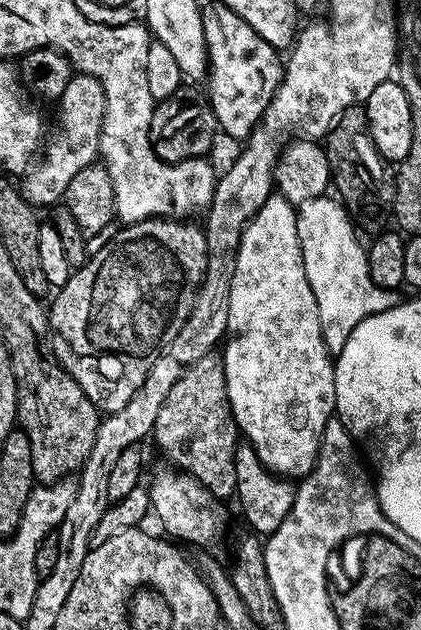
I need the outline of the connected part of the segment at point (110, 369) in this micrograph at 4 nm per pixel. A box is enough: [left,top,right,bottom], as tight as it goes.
[49,219,207,413]

